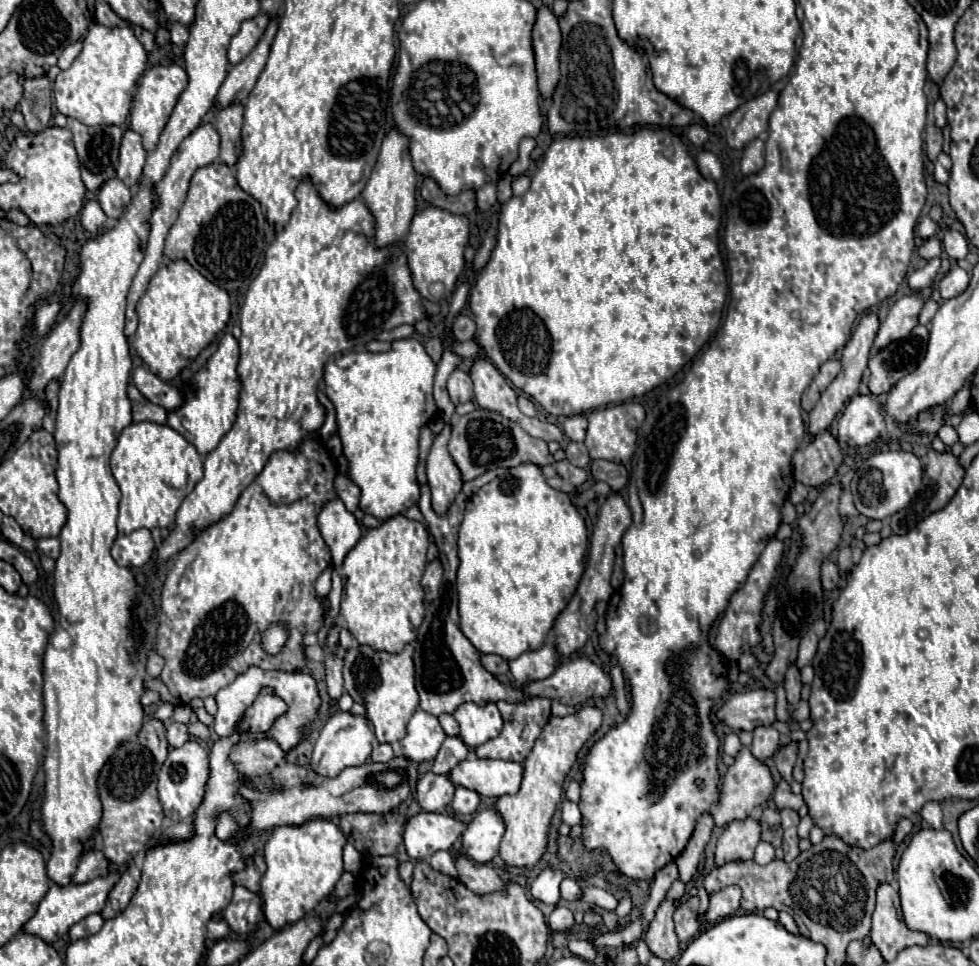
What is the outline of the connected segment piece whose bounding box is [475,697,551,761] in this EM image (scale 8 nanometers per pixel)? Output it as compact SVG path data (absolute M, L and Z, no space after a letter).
M525 697L523 701L517 703L509 703L509 701L499 701L497 703L499 711L503 713L503 731L499 733L499 737L489 739L487 743L479 745L475 749L477 757L485 757L485 759L511 759L511 761L525 761L525 757L529 755L529 751L533 749L533 741L539 737L541 729L545 727L545 723L551 717L551 701L545 697Z

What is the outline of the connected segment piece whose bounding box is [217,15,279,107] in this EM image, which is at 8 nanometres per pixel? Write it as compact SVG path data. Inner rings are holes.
M275 15L269 21L269 25L267 25L261 41L257 43L257 47L241 63L231 65L227 79L219 89L217 107L231 105L233 101L243 101L253 91L253 85L257 83L257 77L261 75L261 69L265 69L265 61L269 57L269 49L271 49L271 43L273 43L273 37L275 37L277 25L279 25L277 19L279 17Z

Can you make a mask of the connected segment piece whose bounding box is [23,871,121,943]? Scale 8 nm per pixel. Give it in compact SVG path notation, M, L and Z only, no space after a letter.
M109 871L107 877L97 877L97 879L89 881L89 883L83 883L83 885L75 885L75 883L57 885L57 883L53 883L49 887L47 895L43 897L43 901L39 903L37 913L33 915L33 919L27 921L27 925L23 927L23 931L41 937L47 943L57 941L59 937L67 935L69 927L75 925L77 921L81 921L83 917L87 917L91 913L101 913L101 909L105 907L109 889L113 889L113 885L119 881L119 877L121 877L121 871Z

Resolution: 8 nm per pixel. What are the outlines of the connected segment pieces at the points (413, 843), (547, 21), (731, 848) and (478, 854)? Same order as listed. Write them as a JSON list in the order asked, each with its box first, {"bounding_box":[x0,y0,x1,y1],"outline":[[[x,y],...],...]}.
[{"bounding_box":[403,811,465,859],"outline":[[[419,811],[417,815],[409,817],[405,823],[405,833],[403,833],[403,841],[405,841],[405,849],[407,855],[411,859],[429,859],[433,853],[445,849],[449,851],[461,837],[461,833],[465,831],[465,821],[447,815],[447,813],[427,813],[427,811]]]},{"bounding_box":[533,5,559,95],"outline":[[[543,5],[537,9],[537,19],[533,25],[533,51],[541,95],[551,95],[559,81],[559,49],[559,21],[553,15],[553,11],[547,5]]]},{"bounding_box":[715,817,761,867],"outline":[[[751,817],[729,823],[717,841],[715,865],[721,867],[731,861],[753,859],[759,835],[761,835],[761,825]]]},{"bounding_box":[461,809,505,865],"outline":[[[481,809],[471,819],[471,823],[467,825],[467,831],[461,837],[463,853],[479,865],[489,863],[499,851],[503,833],[505,833],[505,827],[501,817],[491,809]]]}]

